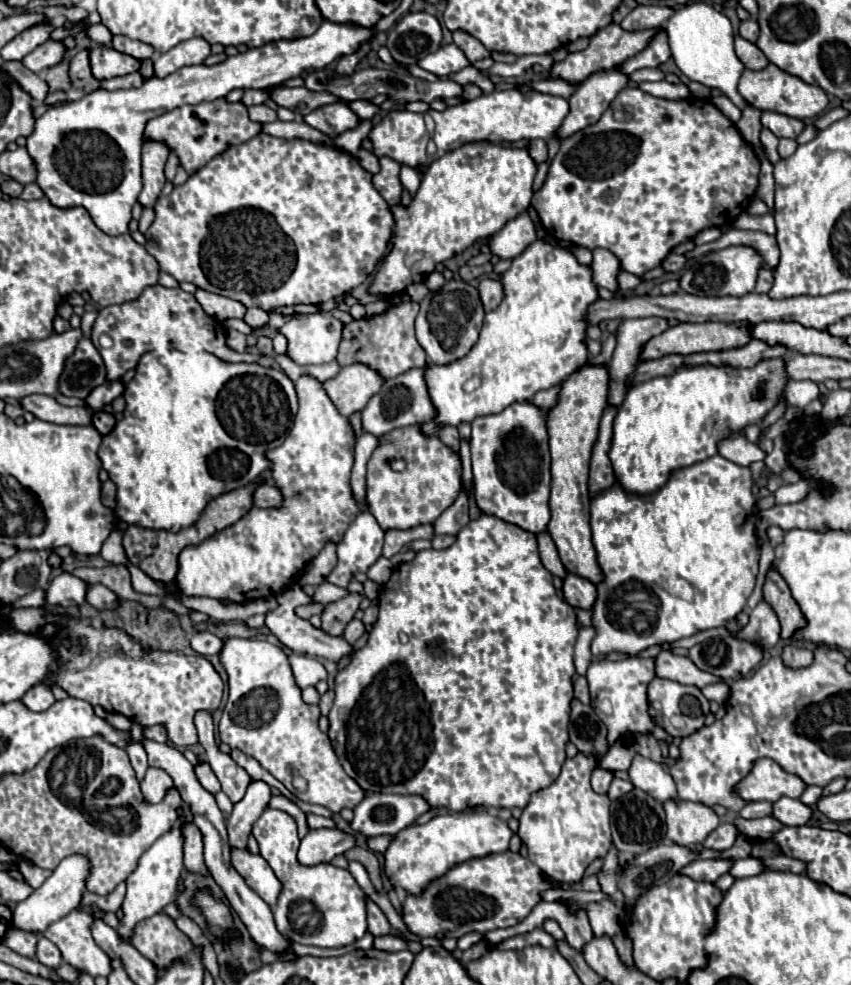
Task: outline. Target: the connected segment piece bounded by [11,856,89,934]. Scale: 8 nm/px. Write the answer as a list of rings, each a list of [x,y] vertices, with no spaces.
[[[67,856],[51,874],[51,878],[47,878],[43,882],[41,888],[37,888],[29,898],[25,898],[23,902],[17,902],[15,910],[13,910],[13,920],[11,926],[25,930],[25,932],[33,932],[33,934],[43,934],[45,928],[49,928],[49,924],[61,920],[63,916],[67,916],[71,910],[75,910],[81,902],[81,894],[85,890],[85,878],[89,874],[89,860],[85,856]]]

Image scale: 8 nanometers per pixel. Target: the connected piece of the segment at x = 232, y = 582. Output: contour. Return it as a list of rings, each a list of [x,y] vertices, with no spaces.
[[[303,376],[295,388],[299,412],[293,428],[281,446],[265,452],[271,460],[271,478],[283,494],[281,508],[251,508],[237,524],[209,536],[199,546],[183,548],[177,560],[175,588],[185,596],[207,596],[221,602],[277,596],[297,580],[297,574],[327,542],[339,544],[345,528],[361,512],[349,482],[355,448],[349,418],[337,412],[319,380]]]

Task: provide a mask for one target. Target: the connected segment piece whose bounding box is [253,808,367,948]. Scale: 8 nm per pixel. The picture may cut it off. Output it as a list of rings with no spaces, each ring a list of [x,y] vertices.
[[[267,808],[263,816],[253,826],[253,836],[259,842],[261,856],[275,870],[277,878],[283,882],[275,906],[275,924],[277,930],[293,942],[311,944],[321,948],[343,948],[363,938],[367,932],[367,912],[365,912],[365,894],[349,874],[349,870],[335,868],[331,864],[319,864],[313,868],[301,866],[297,862],[297,824],[293,816],[283,810]]]

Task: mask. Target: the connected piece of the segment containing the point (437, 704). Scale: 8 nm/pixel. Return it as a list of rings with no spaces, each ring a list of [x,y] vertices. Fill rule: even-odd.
[[[479,516],[477,520],[469,522],[459,534],[457,534],[457,542],[445,550],[435,550],[435,548],[429,548],[429,550],[421,550],[415,554],[415,558],[411,562],[405,562],[401,566],[397,566],[397,570],[393,570],[391,578],[387,584],[383,584],[381,588],[381,594],[379,594],[379,616],[369,632],[369,638],[367,638],[367,644],[357,650],[353,654],[353,660],[351,664],[341,670],[335,678],[335,702],[331,706],[331,712],[329,712],[329,722],[331,722],[331,728],[329,728],[329,738],[333,742],[333,748],[337,752],[337,758],[339,762],[343,764],[345,772],[365,790],[365,792],[385,792],[385,794],[419,794],[427,800],[427,804],[431,808],[449,808],[451,812],[463,812],[467,808],[525,808],[525,804],[529,802],[531,794],[541,790],[541,788],[547,788],[557,776],[559,776],[559,770],[561,770],[561,764],[565,762],[565,742],[569,740],[567,736],[567,722],[569,722],[569,704],[573,700],[573,686],[571,686],[571,678],[575,674],[575,666],[573,666],[573,646],[575,646],[575,638],[577,638],[577,624],[575,624],[575,612],[573,608],[561,600],[553,588],[553,576],[545,570],[545,566],[541,564],[539,560],[539,552],[537,552],[537,540],[533,536],[533,532],[525,532],[523,528],[517,528],[515,524],[509,524],[497,516]],[[399,632],[405,632],[407,634],[407,642],[401,642],[399,640]]]

